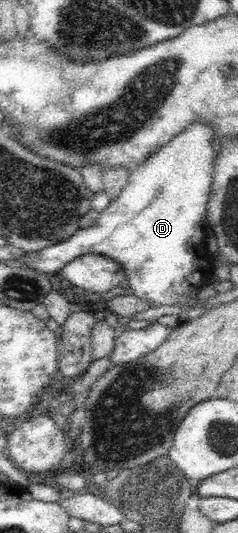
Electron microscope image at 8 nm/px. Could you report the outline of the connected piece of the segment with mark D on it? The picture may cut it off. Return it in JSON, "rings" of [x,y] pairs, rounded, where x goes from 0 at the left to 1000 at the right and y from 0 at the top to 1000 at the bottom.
{"rings":[[[824,227],[769,250],[731,257],[664,283],[647,283],[613,302],[550,319],[542,341],[454,388],[416,400],[408,417],[370,428],[336,428],[277,452],[210,460],[155,473],[122,473],[76,484],[109,503],[143,505],[160,512],[248,510],[286,490],[336,478],[424,478],[458,482],[496,493],[529,514],[525,533],[542,535],[550,550],[626,565],[643,572],[807,572],[832,559],[773,559],[786,552],[828,552],[861,538],[870,522],[891,514],[895,480],[866,465],[866,448],[882,441],[882,420],[870,394],[887,366],[899,328],[899,246],[874,235]]]}

